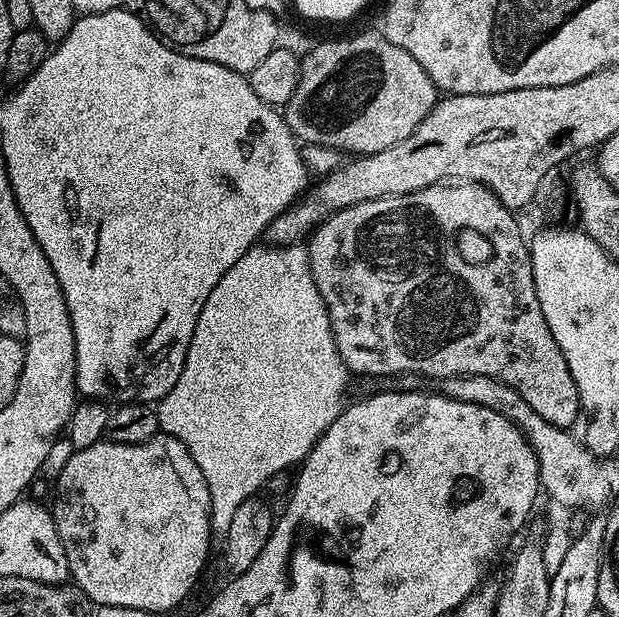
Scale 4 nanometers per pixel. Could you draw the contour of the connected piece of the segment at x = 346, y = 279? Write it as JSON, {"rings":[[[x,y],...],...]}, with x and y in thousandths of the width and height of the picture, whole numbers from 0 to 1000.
{"rings":[[[717,295],[693,301],[687,308],[674,308],[667,314],[624,318],[572,331],[528,352],[502,378],[494,405],[506,457],[528,498],[541,559],[562,605],[582,603],[586,609],[627,613],[653,606],[669,606],[679,613],[784,606],[790,613],[814,616],[817,622],[829,626],[829,632],[835,632],[835,639],[842,639],[842,645],[848,645],[848,652],[855,652],[855,658],[861,658],[861,665],[868,665],[868,671],[874,671],[880,684],[922,690],[929,679],[937,679],[932,626],[926,619],[926,606],[919,606],[919,587],[913,587],[913,574],[906,574],[906,561],[900,561],[900,548],[887,541],[880,509],[874,509],[874,489],[868,489],[868,470],[861,457],[858,405],[848,382],[845,389],[845,376],[838,371],[832,350],[834,345],[817,337],[782,298]]]}

